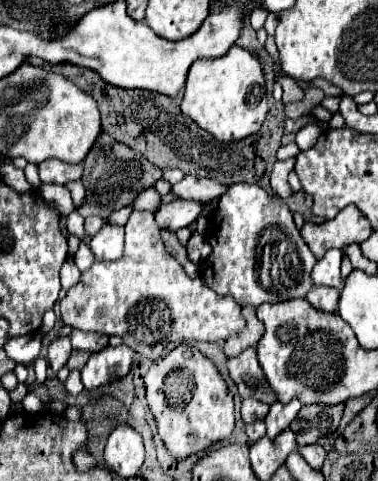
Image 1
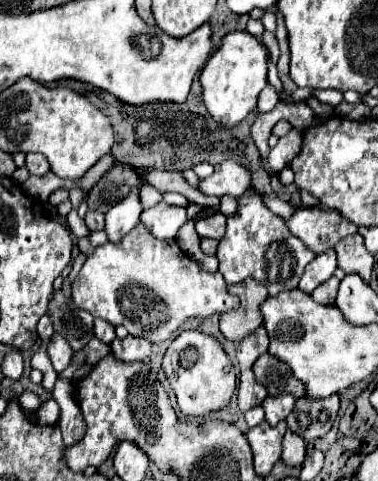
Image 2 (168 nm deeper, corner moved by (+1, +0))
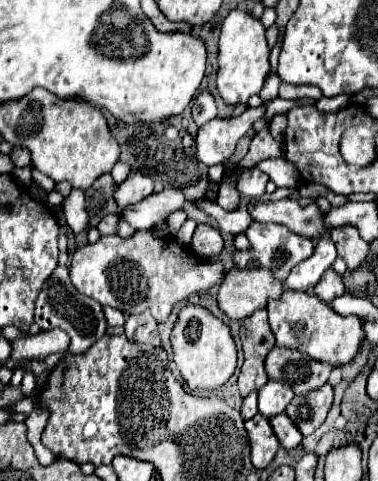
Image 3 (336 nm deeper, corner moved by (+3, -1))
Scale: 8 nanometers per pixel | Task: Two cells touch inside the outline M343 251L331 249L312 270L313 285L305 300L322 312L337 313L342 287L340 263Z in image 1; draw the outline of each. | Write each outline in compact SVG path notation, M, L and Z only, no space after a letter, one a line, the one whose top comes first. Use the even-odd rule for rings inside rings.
M331 249L317 260L312 270L313 285L328 286L341 289L342 278L340 273L340 263L342 260L343 251Z
M312 285L305 300L311 304L313 308L322 310L322 312L337 313L341 289Z

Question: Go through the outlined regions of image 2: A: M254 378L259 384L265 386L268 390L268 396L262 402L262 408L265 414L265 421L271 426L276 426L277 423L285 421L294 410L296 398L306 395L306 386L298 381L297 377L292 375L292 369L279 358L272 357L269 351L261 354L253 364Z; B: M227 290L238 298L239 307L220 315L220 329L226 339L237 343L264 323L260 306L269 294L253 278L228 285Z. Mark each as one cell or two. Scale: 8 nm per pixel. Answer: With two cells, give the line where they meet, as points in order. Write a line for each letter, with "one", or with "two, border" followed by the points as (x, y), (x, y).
A: two, border (268, 395), (290, 393), (295, 398)
B: one

